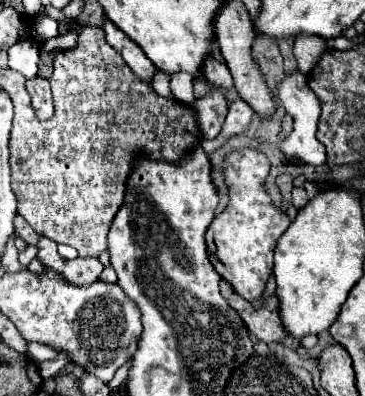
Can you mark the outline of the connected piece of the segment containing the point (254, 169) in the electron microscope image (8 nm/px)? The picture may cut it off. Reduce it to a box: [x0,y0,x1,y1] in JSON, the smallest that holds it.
[206,148,290,300]

